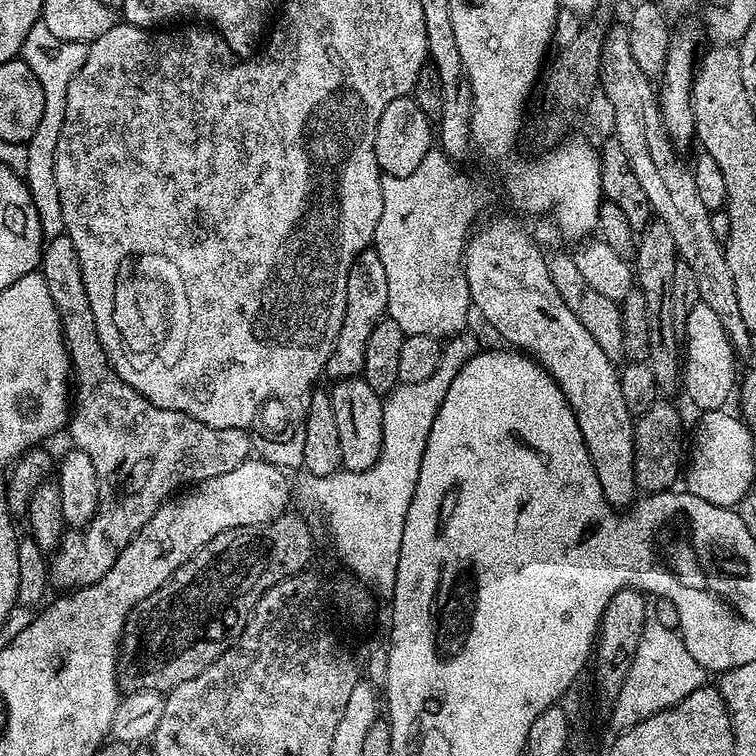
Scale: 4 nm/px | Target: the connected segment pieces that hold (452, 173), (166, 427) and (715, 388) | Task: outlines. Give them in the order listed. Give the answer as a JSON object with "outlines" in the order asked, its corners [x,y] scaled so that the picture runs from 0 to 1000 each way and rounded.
{"outlines":[[[[574,193],[553,217],[548,229],[524,233],[505,230],[505,287],[496,299],[496,329],[505,352],[509,353],[512,373],[512,417],[532,433],[536,443],[571,444],[577,448],[607,443],[615,438],[619,413],[624,401],[620,376],[616,373],[611,348],[612,332],[623,311],[627,294],[635,280],[653,265],[653,251],[624,231],[601,225],[597,208],[586,197]]],[[[89,310],[70,312],[60,321],[50,358],[61,368],[61,384],[66,384],[66,394],[77,410],[93,492],[98,499],[98,522],[93,529],[87,571],[95,575],[94,586],[108,594],[119,604],[119,611],[124,611],[124,622],[132,634],[132,671],[127,675],[127,684],[108,701],[86,702],[63,742],[65,774],[70,779],[79,778],[74,780],[99,780],[119,775],[138,763],[151,743],[156,743],[171,717],[188,701],[188,696],[193,696],[193,690],[198,690],[217,663],[226,661],[235,648],[288,632],[288,627],[299,627],[299,622],[320,616],[320,611],[335,602],[336,582],[332,575],[328,578],[329,573],[324,567],[272,563],[272,558],[262,558],[262,553],[251,548],[204,537],[204,532],[183,521],[183,516],[172,512],[149,489],[127,435],[124,410],[119,410],[119,394],[114,389],[111,364],[103,347],[103,331],[98,331],[98,320],[93,320]]],[[[919,402],[913,410],[913,415],[907,421],[907,426],[902,430],[902,444],[910,448],[910,472],[906,470],[902,476],[902,513],[910,517],[910,524],[922,534],[926,542],[952,542],[959,538],[958,534],[963,529],[963,522],[970,522],[971,515],[976,508],[976,492],[974,497],[974,475],[976,467],[968,459],[966,447],[960,442],[960,437],[955,437],[955,426],[950,421],[950,415],[944,415],[944,410],[939,410],[939,405],[933,402]]]]}

